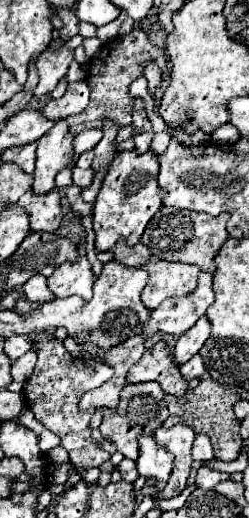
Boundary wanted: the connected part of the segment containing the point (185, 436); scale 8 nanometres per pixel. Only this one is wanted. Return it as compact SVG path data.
M177 423L173 427L159 427L155 433L153 433L157 445L165 447L169 453L175 455L175 467L173 467L173 473L171 473L171 481L169 485L173 485L173 493L181 493L185 489L185 483L187 483L187 477L191 473L191 443L193 443L193 429L189 425L183 425L183 423Z

